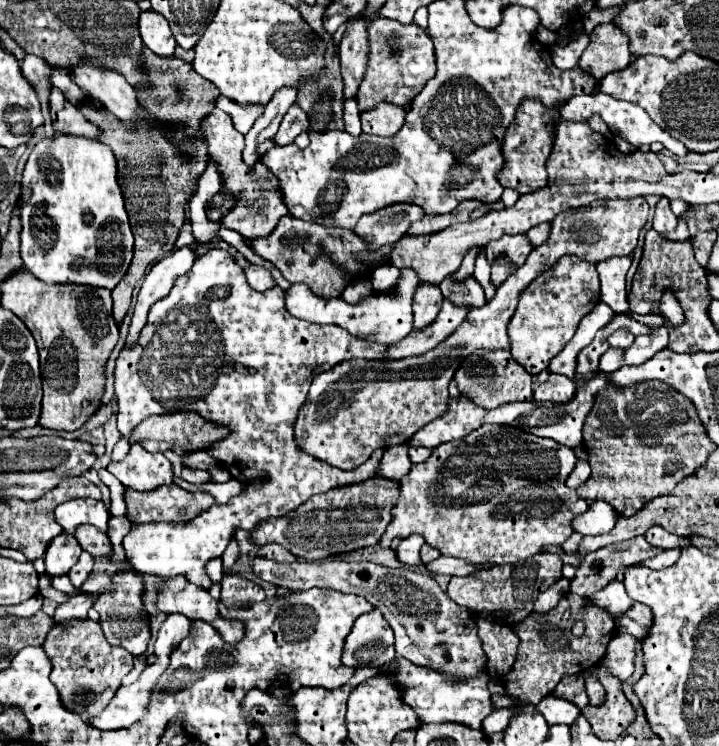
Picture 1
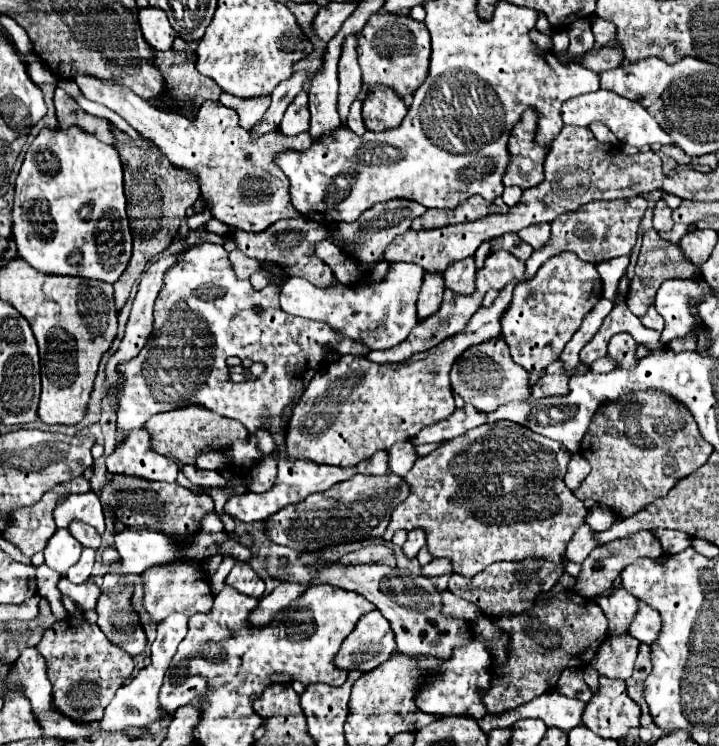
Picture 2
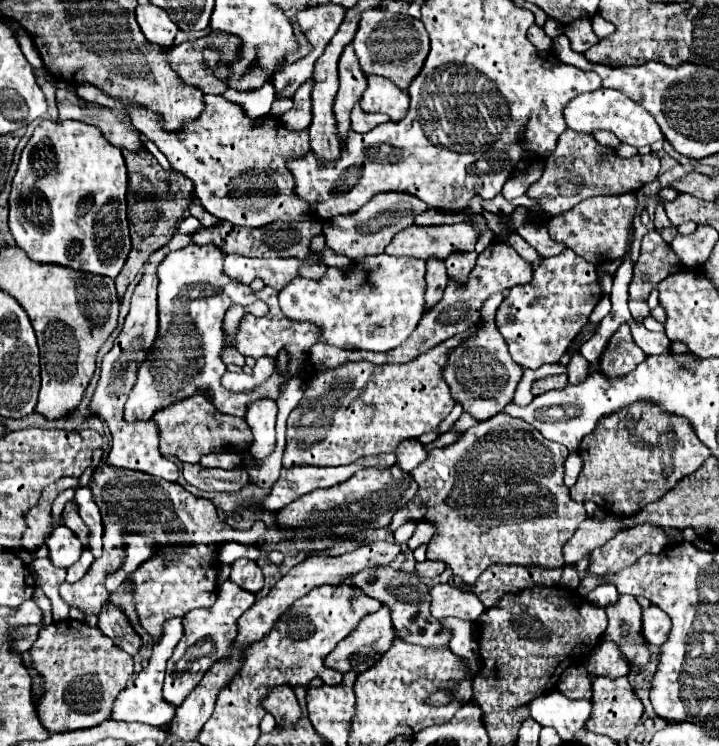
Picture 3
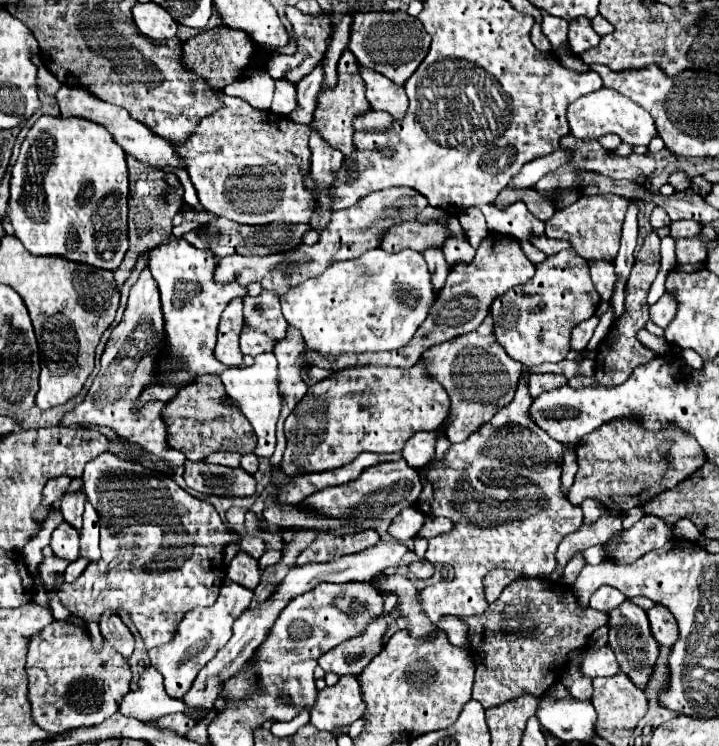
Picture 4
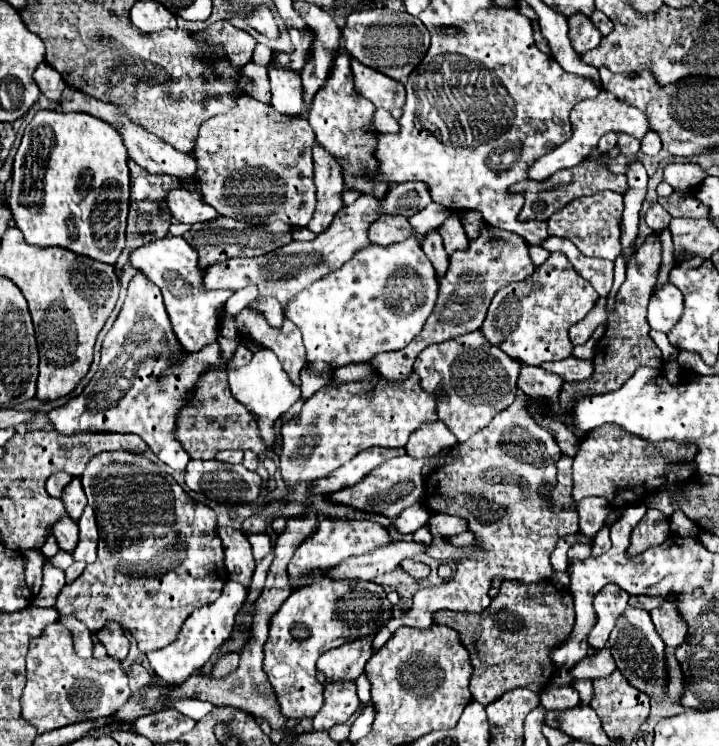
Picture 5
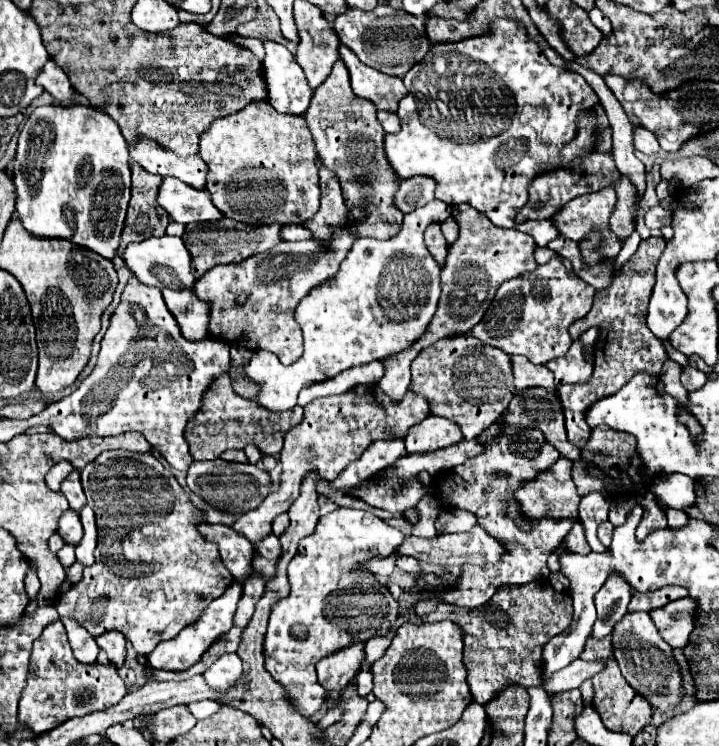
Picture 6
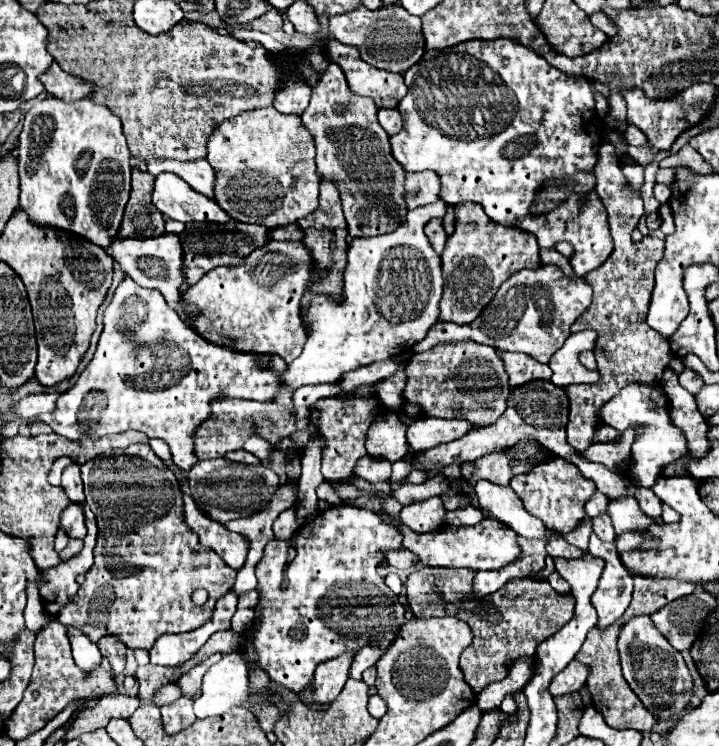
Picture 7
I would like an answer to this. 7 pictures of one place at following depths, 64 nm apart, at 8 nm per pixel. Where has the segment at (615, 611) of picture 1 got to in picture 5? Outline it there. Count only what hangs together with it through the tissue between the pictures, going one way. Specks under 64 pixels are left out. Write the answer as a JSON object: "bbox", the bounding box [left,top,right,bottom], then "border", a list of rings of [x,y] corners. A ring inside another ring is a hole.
{"bbox":[606,606,668,702],"border":[[[628,606],[626,612],[618,618],[606,648],[612,652],[612,656],[616,660],[616,666],[622,672],[622,676],[636,690],[648,694],[650,698],[656,698],[658,702],[664,700],[666,684],[668,684],[668,666],[666,666],[666,658],[664,658],[666,644],[658,636],[658,632],[656,632],[656,628],[654,628],[654,624],[650,620],[650,614],[646,610]]]}

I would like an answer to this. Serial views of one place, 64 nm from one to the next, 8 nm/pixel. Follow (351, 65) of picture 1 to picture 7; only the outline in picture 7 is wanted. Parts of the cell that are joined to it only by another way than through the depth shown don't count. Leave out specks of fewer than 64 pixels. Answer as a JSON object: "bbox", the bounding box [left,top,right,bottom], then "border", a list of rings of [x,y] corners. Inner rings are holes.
{"bbox":[302,64,408,238],"border":[[[328,64],[320,82],[312,88],[310,106],[302,114],[302,124],[314,136],[316,144],[316,172],[322,180],[338,186],[352,238],[392,232],[408,212],[402,196],[406,172],[392,156],[390,136],[378,124],[376,112],[374,100],[354,94],[340,66]]]}

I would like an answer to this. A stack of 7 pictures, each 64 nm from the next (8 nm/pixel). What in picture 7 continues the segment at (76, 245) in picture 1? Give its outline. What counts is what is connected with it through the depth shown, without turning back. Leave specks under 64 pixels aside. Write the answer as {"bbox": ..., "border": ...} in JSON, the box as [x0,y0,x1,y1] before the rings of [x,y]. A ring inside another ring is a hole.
{"bbox":[18,96,130,246],"border":[[[48,96],[36,102],[20,132],[18,144],[18,170],[20,170],[20,208],[28,212],[36,224],[52,224],[52,228],[64,228],[94,244],[108,246],[108,240],[118,232],[124,206],[130,196],[130,152],[122,134],[120,118],[110,108],[96,104],[90,96],[78,102],[64,102]]]}

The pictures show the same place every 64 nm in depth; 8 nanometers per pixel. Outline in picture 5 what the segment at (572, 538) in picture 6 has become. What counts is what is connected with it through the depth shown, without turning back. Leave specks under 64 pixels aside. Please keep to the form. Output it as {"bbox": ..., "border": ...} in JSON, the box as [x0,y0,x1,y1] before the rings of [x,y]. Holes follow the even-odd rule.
{"bbox":[568,542,592,560],"border":[[[574,542],[568,550],[568,558],[570,560],[586,560],[590,558],[590,552],[592,552],[592,546],[590,544],[584,544],[584,542]]]}

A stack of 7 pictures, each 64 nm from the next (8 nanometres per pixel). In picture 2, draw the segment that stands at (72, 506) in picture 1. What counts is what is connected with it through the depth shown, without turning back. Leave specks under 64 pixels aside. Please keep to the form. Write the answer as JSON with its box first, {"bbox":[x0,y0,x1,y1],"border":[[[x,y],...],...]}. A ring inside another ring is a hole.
{"bbox":[53,492,104,534],"border":[[[96,492],[70,494],[68,500],[56,506],[53,512],[54,521],[58,528],[68,528],[70,522],[79,520],[94,526],[100,534],[104,534],[104,510],[96,496]]]}

